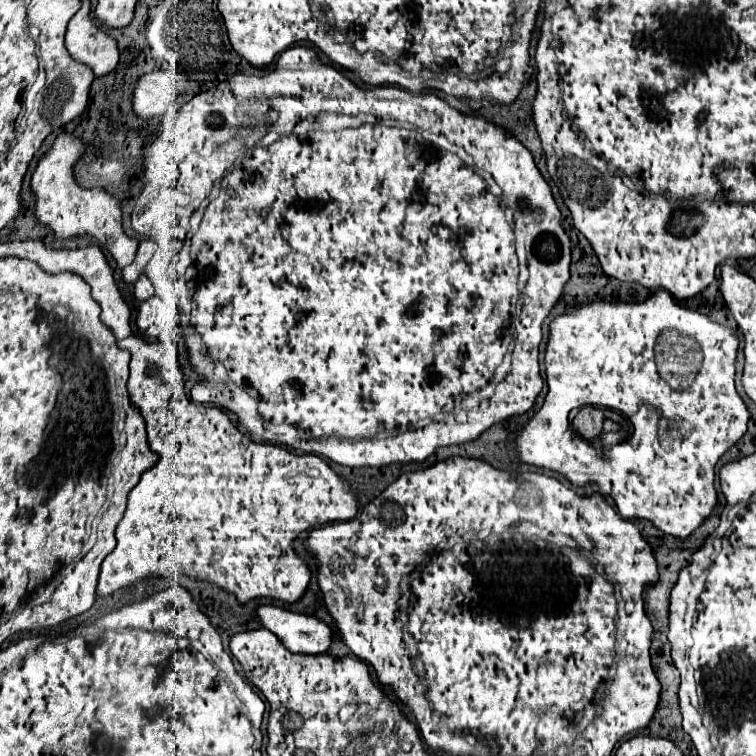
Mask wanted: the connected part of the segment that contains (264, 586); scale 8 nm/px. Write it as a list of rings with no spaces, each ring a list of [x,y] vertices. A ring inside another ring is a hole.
[[[135,335],[117,345],[131,351],[131,375],[127,385],[131,403],[147,423],[149,445],[159,455],[159,461],[141,475],[141,481],[129,493],[127,511],[115,531],[117,547],[101,565],[97,593],[107,597],[145,577],[169,579],[185,575],[233,593],[239,605],[257,597],[297,603],[311,581],[311,567],[297,557],[293,541],[303,531],[353,519],[359,507],[359,497],[353,487],[321,457],[297,455],[271,443],[255,443],[249,435],[241,435],[223,409],[193,403],[185,391],[187,377],[179,365],[177,345],[147,343]]]

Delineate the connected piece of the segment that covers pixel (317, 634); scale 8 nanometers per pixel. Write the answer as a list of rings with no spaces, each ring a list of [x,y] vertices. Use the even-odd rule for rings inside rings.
[[[263,605],[259,609],[259,619],[263,627],[273,631],[293,653],[323,655],[331,647],[333,629],[311,615],[293,613],[275,605]]]

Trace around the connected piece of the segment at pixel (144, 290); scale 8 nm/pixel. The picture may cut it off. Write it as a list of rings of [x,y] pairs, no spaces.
[[[141,275],[139,281],[135,283],[135,297],[137,297],[139,301],[145,301],[145,299],[149,299],[153,293],[155,293],[153,283],[151,283],[145,275]]]

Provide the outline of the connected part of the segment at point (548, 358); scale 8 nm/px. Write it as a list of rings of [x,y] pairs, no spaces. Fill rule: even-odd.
[[[659,289],[657,293],[653,293],[649,299],[641,301],[641,303],[623,303],[623,301],[589,301],[589,303],[583,303],[583,305],[575,305],[569,313],[565,315],[559,315],[555,317],[551,323],[549,323],[549,341],[547,341],[547,349],[545,349],[545,373],[547,373],[547,385],[549,385],[549,393],[545,397],[545,403],[543,407],[529,419],[529,423],[517,433],[515,437],[515,453],[517,457],[527,463],[527,465],[533,465],[533,467],[543,467],[543,469],[549,469],[553,473],[559,473],[563,475],[573,487],[595,487],[597,493],[601,493],[603,497],[613,497],[615,503],[617,503],[617,511],[625,519],[647,519],[651,521],[657,529],[661,529],[663,533],[667,535],[673,535],[677,537],[679,541],[685,541],[689,535],[695,533],[695,529],[711,515],[713,507],[717,505],[717,493],[715,493],[715,485],[713,485],[713,471],[715,471],[715,465],[717,461],[733,447],[739,443],[739,439],[745,435],[747,431],[747,421],[749,421],[749,411],[743,403],[743,399],[739,397],[739,393],[735,391],[735,359],[737,359],[737,349],[739,349],[739,335],[735,329],[729,329],[729,327],[723,327],[715,321],[711,321],[707,315],[701,315],[699,311],[691,311],[687,307],[681,307],[665,289]],[[667,327],[673,327],[685,335],[691,335],[699,345],[701,345],[701,351],[705,355],[703,363],[701,363],[701,369],[693,383],[683,389],[683,391],[677,391],[677,389],[671,389],[665,379],[661,379],[657,367],[655,367],[655,361],[653,361],[653,349],[655,347],[655,339],[657,335],[667,329]],[[583,405],[591,405],[591,407],[603,407],[603,405],[609,405],[605,409],[611,409],[611,411],[617,411],[621,413],[633,427],[633,431],[625,437],[623,443],[615,445],[611,451],[603,453],[601,449],[595,449],[587,439],[583,439],[571,425],[569,421],[569,413],[571,409],[577,409],[577,407],[583,407]]]

